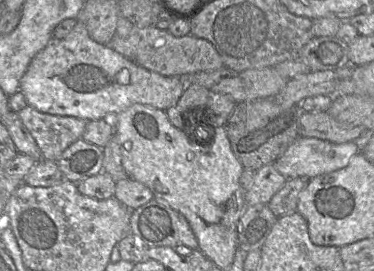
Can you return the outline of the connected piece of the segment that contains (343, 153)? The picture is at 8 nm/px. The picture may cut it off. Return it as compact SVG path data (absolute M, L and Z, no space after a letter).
M299 137L274 162L274 166L287 179L311 179L344 168L358 152L354 141L336 144L318 138Z

